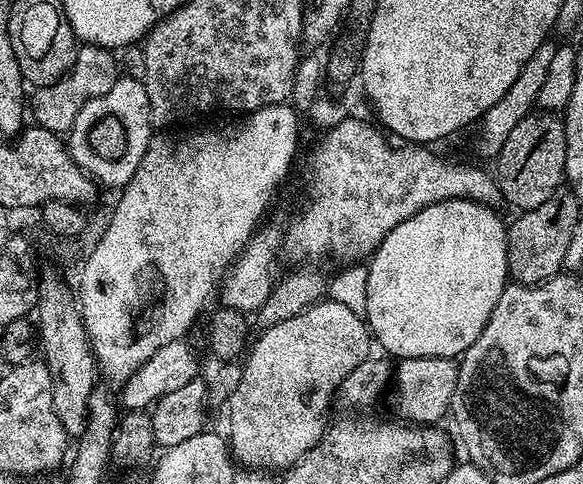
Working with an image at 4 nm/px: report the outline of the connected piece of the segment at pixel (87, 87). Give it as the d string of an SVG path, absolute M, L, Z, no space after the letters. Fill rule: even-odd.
M82 45L78 49L75 64L60 80L50 86L38 86L32 91L32 121L59 135L68 132L75 124L81 109L91 100L103 96L103 92L111 92L111 88L117 83L117 57L114 51L105 50L102 46Z

